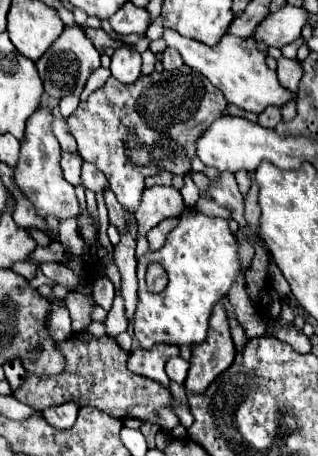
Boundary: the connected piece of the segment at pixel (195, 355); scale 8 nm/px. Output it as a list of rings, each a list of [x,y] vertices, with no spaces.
[[[222,302],[216,304],[210,316],[210,330],[204,344],[192,348],[192,360],[184,388],[188,394],[202,394],[216,376],[234,362],[236,350],[230,338],[230,326]]]

